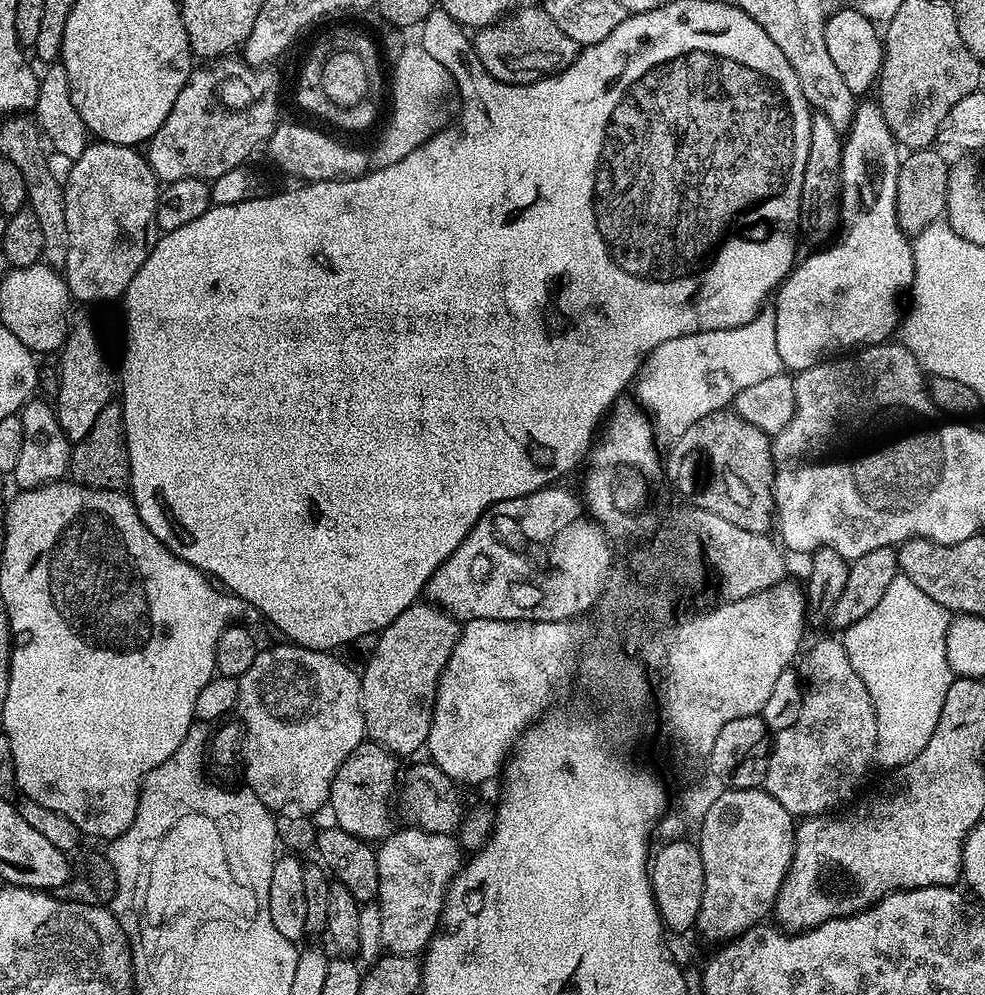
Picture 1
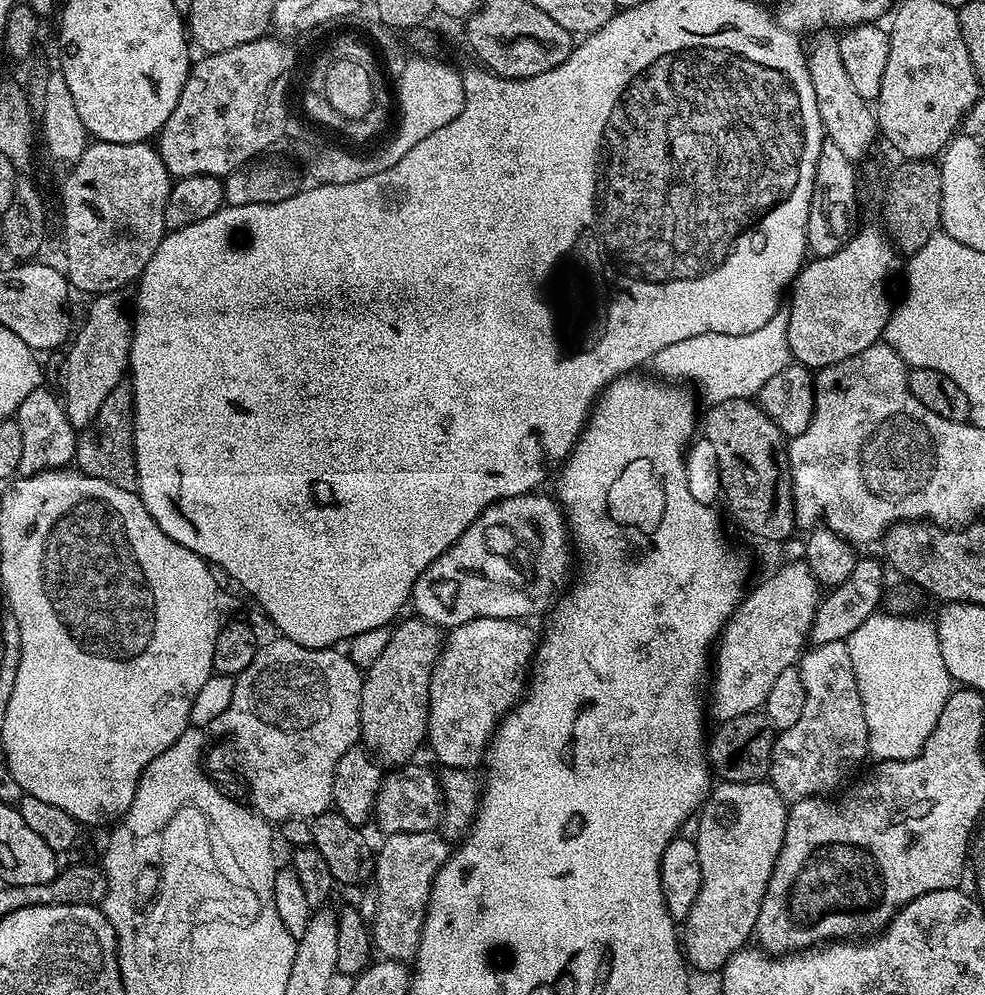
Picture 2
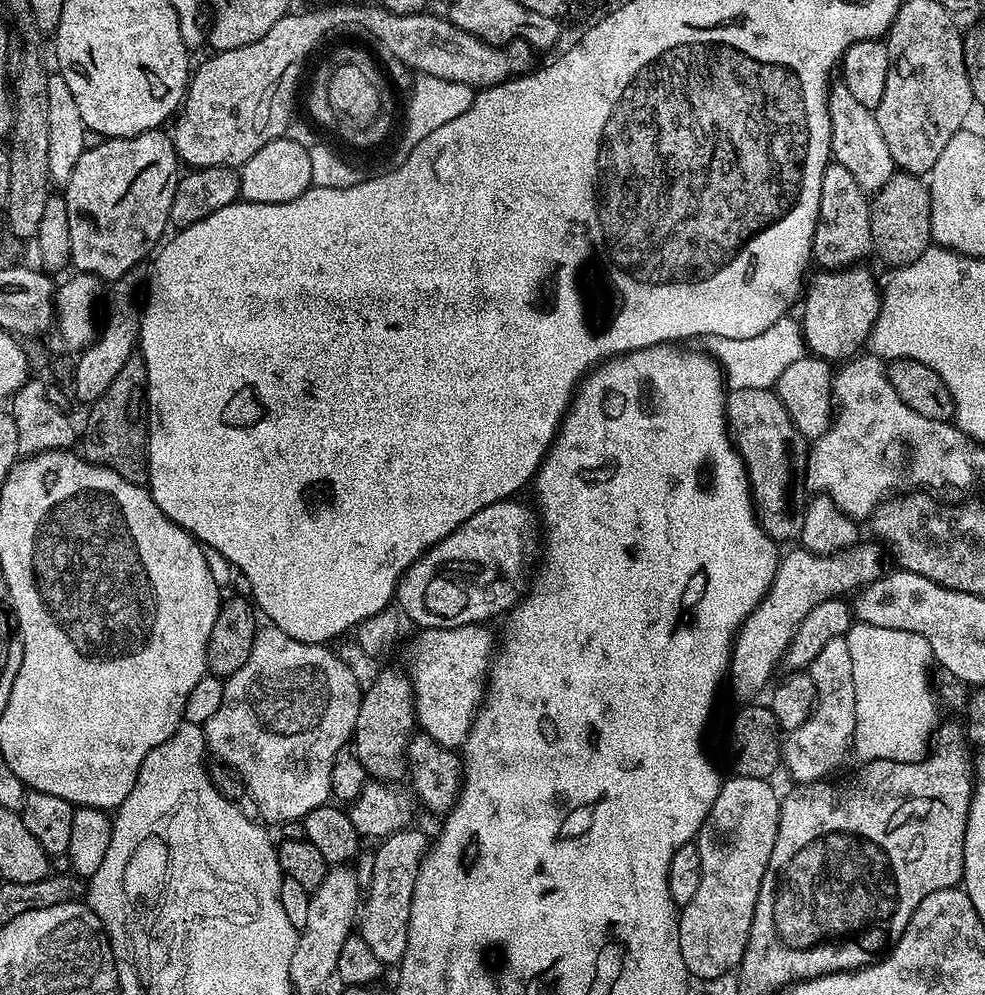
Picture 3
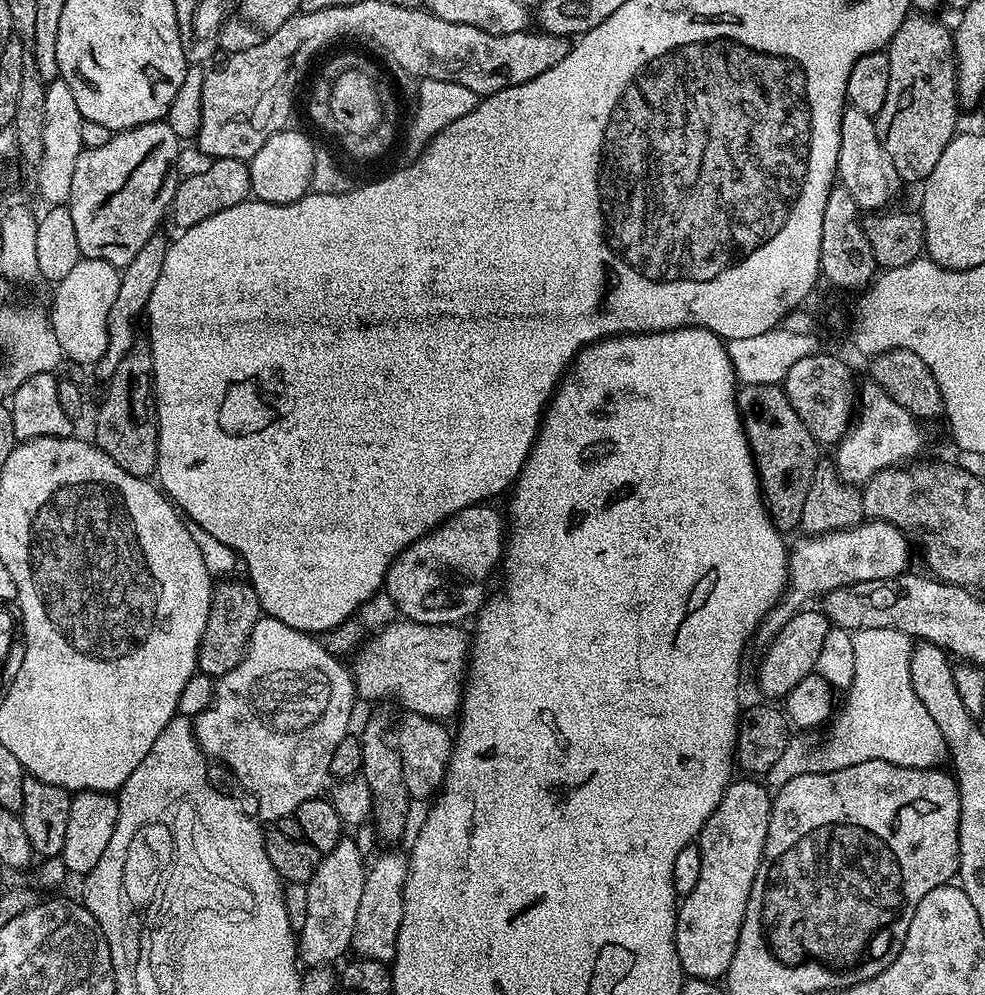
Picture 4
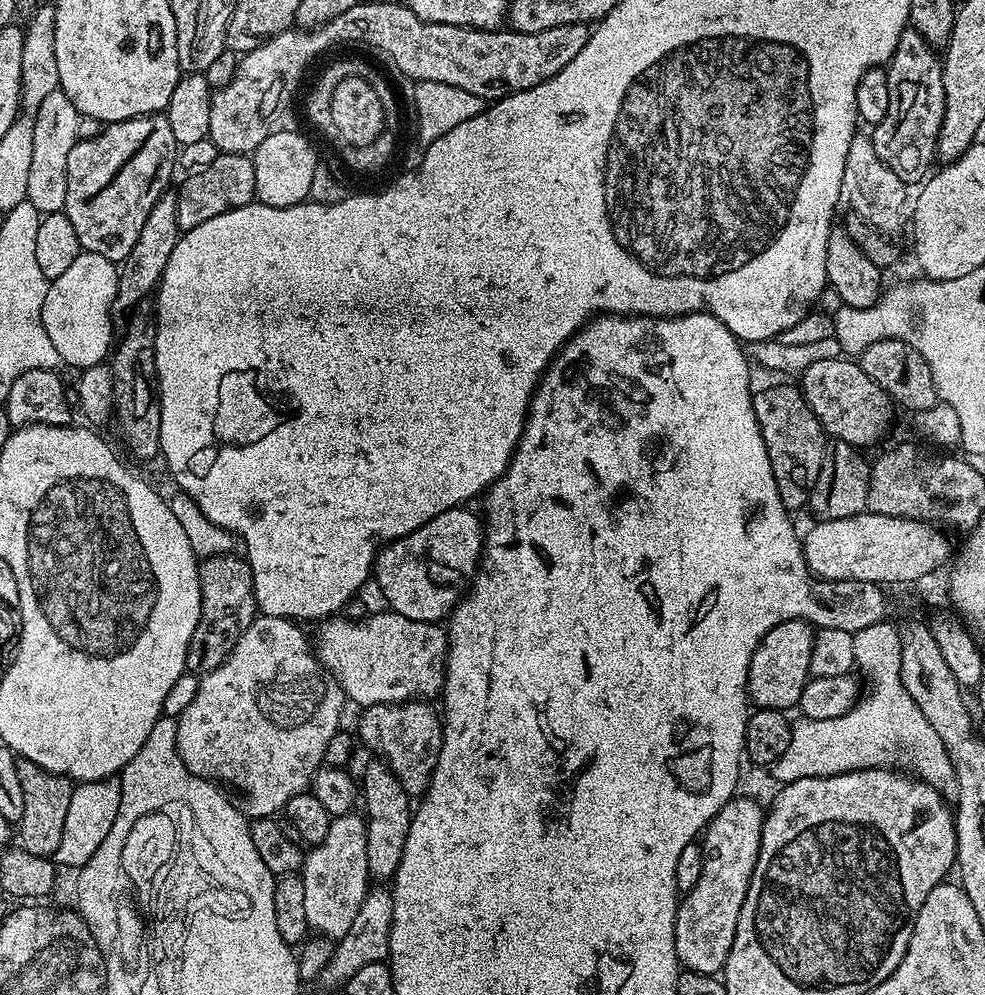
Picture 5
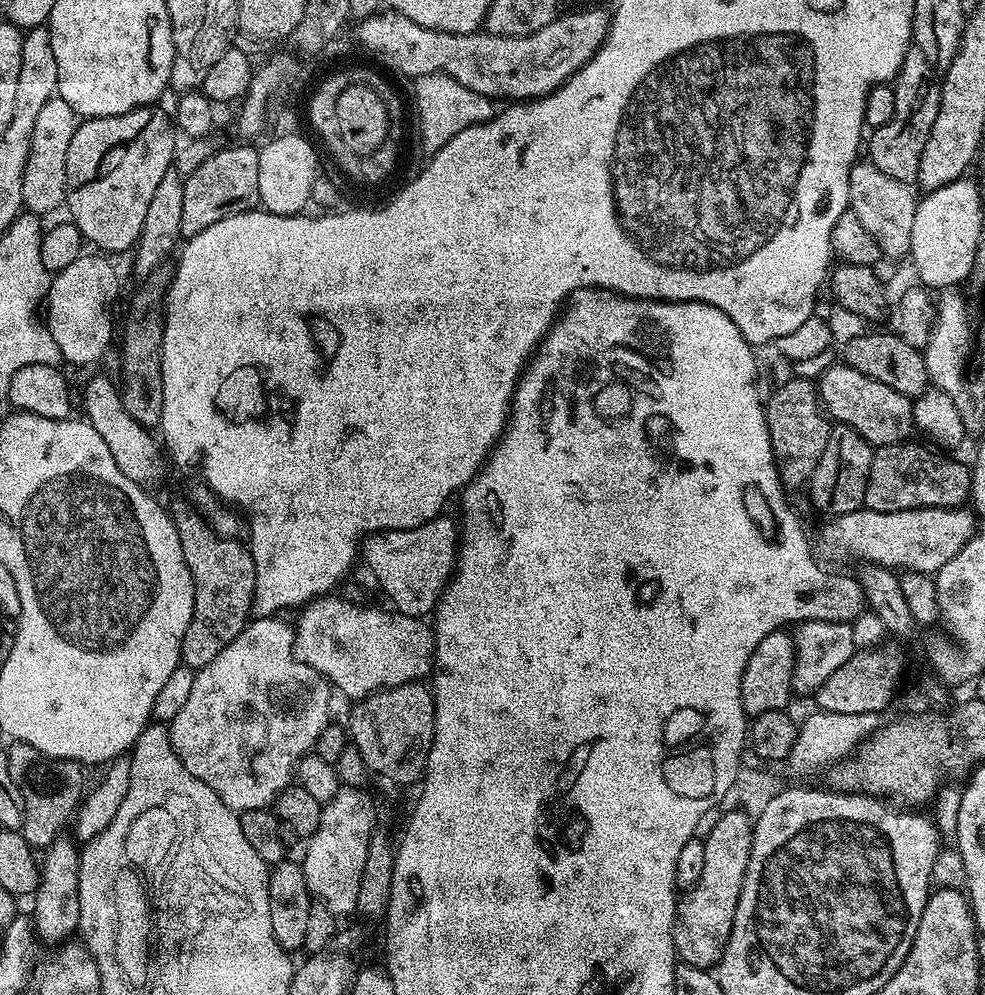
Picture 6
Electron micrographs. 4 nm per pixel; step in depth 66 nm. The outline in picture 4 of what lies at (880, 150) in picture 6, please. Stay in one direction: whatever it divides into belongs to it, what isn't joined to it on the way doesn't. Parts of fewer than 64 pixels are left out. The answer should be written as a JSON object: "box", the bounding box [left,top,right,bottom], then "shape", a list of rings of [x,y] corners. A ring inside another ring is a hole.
{"box":[876,14,958,182],"shape":[[[909,14],[898,26],[892,41],[886,49],[890,58],[890,87],[886,89],[886,106],[876,115],[876,133],[880,145],[890,154],[894,170],[898,170],[901,181],[917,180],[923,182],[938,166],[942,150],[951,142],[958,131],[956,125],[956,45],[950,28],[936,21],[932,14]]]}

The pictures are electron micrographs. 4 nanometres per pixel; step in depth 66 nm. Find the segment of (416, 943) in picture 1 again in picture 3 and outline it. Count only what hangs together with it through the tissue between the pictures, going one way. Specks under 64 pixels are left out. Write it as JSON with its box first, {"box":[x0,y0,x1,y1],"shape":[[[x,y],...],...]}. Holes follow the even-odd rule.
{"box":[358,830,430,966],"shape":[[[403,830],[379,841],[374,858],[374,872],[366,895],[362,900],[362,911],[358,916],[358,935],[366,938],[366,946],[385,966],[399,965],[402,954],[406,954],[406,934],[410,926],[410,904],[414,898],[414,884],[424,861],[424,853],[430,847],[429,837],[420,832]]]}

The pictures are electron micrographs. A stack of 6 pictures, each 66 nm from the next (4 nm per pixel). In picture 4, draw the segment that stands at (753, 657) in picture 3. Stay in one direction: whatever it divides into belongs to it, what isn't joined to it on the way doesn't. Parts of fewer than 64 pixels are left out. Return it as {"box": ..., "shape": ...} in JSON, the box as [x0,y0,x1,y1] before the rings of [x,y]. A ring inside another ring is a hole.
{"box":[758,519,910,640],"shape":[[[865,519],[853,528],[827,532],[821,536],[800,534],[788,550],[788,587],[782,599],[768,612],[758,629],[759,639],[772,640],[795,612],[801,611],[811,596],[823,598],[827,592],[853,586],[871,586],[876,580],[895,580],[905,575],[910,541],[900,529],[881,520]]]}

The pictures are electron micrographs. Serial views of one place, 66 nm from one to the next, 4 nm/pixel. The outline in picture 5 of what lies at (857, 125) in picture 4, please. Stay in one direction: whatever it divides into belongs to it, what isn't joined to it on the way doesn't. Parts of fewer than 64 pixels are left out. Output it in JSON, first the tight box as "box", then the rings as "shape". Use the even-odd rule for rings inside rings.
{"box":[842,134,910,234],"shape":[[[856,134],[850,142],[850,150],[846,150],[846,170],[842,170],[842,196],[855,215],[861,216],[879,232],[893,234],[903,224],[905,227],[906,209],[910,204],[909,185],[904,184],[902,178],[898,178],[898,174],[894,174],[894,170],[882,162],[882,158],[878,158],[871,135]]]}

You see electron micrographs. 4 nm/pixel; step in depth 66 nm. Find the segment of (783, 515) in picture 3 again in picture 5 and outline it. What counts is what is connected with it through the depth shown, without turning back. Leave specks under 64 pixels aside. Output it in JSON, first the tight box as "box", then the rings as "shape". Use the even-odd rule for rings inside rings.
{"box":[752,384,830,508],"shape":[[[776,384],[773,388],[764,388],[752,397],[752,409],[756,415],[756,421],[762,434],[762,442],[766,444],[766,454],[770,458],[770,470],[774,472],[774,482],[778,486],[778,498],[782,498],[785,508],[805,507],[808,504],[810,494],[814,490],[814,482],[818,482],[818,474],[822,470],[824,457],[830,451],[830,440],[818,418],[810,410],[810,406],[804,401],[799,387],[792,384]]]}

